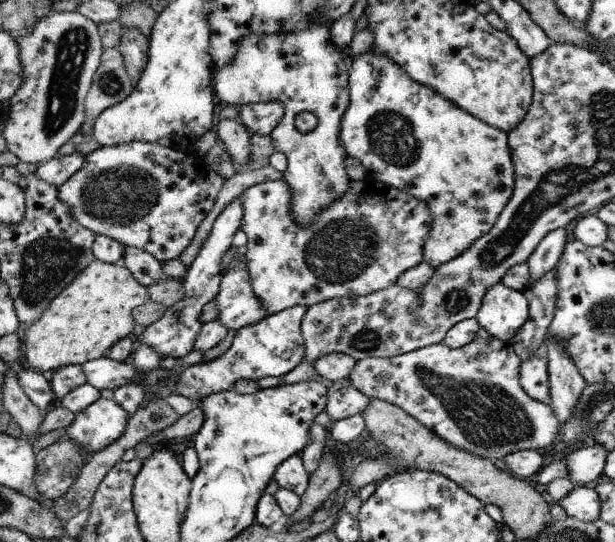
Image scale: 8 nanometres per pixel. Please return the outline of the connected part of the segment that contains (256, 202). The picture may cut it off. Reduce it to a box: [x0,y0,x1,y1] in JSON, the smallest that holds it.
[241,177,433,315]

